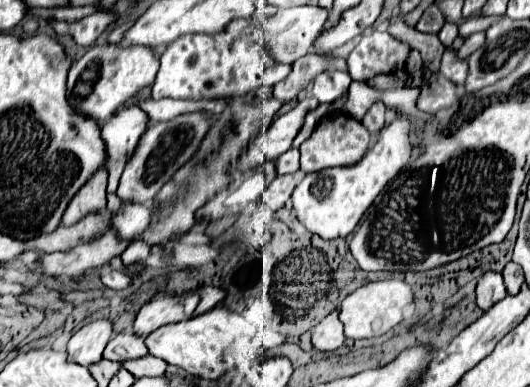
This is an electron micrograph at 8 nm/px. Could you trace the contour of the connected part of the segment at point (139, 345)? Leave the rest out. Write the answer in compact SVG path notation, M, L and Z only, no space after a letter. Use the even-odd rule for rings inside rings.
M121 332L109 340L103 358L113 360L113 362L127 362L127 360L143 358L147 354L149 354L149 350L141 336L137 336L133 332Z

